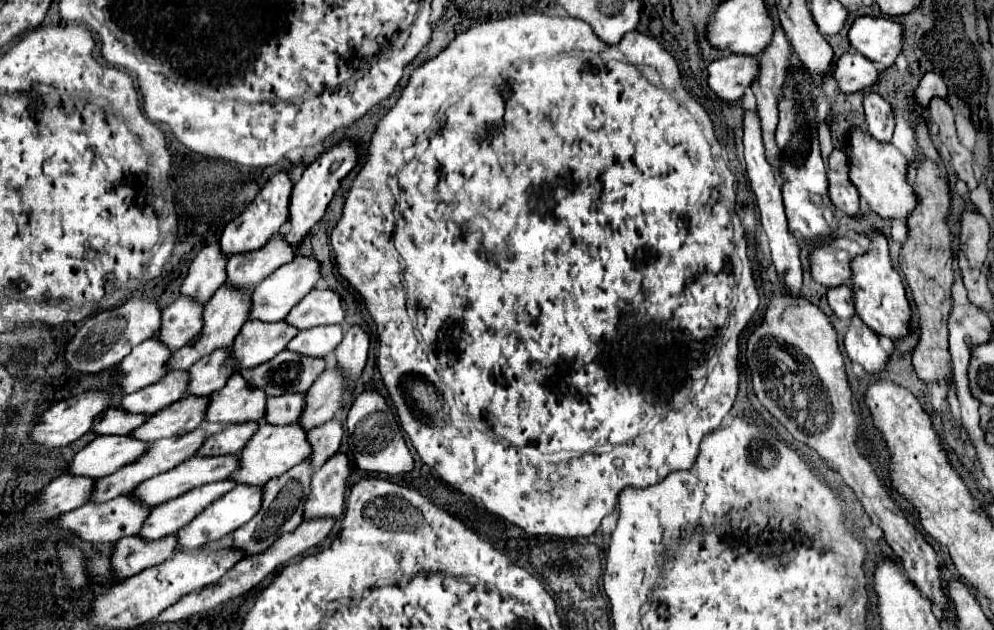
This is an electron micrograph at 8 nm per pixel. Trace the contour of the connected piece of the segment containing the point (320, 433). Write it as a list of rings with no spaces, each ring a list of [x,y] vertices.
[[[330,420],[326,424],[314,426],[308,432],[308,440],[312,444],[310,460],[312,460],[314,468],[320,468],[334,452],[340,450],[342,438],[344,438],[344,426],[338,420]]]

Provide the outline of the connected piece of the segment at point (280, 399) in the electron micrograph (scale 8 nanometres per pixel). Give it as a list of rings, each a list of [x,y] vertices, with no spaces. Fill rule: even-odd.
[[[286,394],[270,396],[266,406],[266,422],[270,424],[290,424],[302,416],[306,408],[306,394]]]

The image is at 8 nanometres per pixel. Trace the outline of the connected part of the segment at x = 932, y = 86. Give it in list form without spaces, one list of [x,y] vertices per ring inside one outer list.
[[[926,72],[924,78],[920,80],[920,86],[916,88],[916,102],[920,106],[928,106],[928,102],[934,98],[934,96],[940,96],[940,98],[946,98],[946,84],[942,80],[940,74],[936,72]]]

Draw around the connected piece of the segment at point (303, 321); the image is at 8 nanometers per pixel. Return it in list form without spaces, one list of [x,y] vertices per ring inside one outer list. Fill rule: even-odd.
[[[312,288],[286,316],[286,322],[298,330],[314,328],[322,324],[342,324],[346,310],[342,306],[342,296],[334,290]]]

